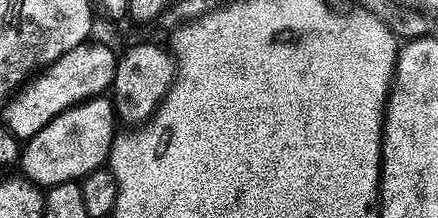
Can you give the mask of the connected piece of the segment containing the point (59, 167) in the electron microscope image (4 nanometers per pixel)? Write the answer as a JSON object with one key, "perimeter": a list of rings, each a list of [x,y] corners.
{"perimeter":[[[109,100],[83,101],[83,103],[59,115],[54,121],[48,123],[39,134],[28,141],[22,155],[21,172],[39,187],[53,187],[69,181],[81,182],[82,178],[92,171],[103,168],[109,162],[110,149],[114,146],[116,136],[114,125],[116,126],[116,110]]]}

